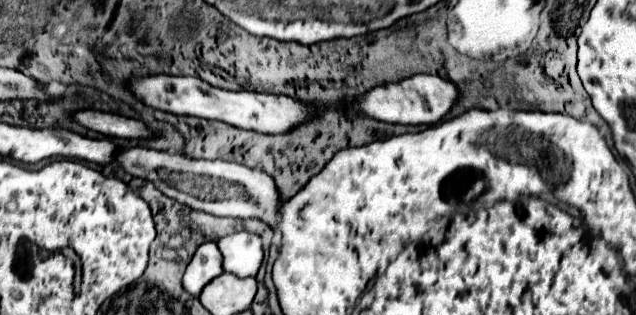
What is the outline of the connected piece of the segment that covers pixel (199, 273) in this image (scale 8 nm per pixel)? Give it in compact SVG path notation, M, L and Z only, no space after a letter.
M208 241L196 249L196 253L194 253L186 273L184 273L182 285L190 295L198 297L202 293L202 289L222 273L224 273L222 253L218 249L218 243Z

